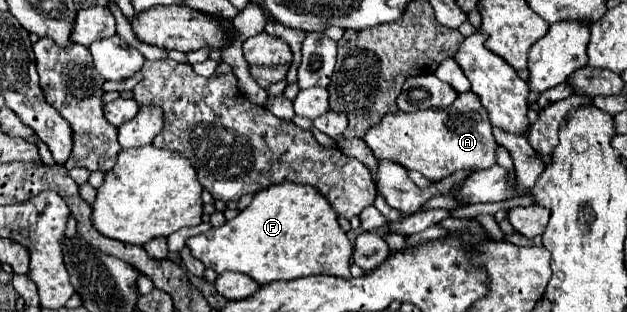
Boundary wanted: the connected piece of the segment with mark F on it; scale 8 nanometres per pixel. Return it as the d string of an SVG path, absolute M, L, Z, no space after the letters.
M280 182L256 192L250 206L238 212L236 218L226 220L224 226L188 238L186 246L190 246L192 256L206 268L214 268L218 274L228 270L242 272L258 284L294 280L312 274L352 278L352 244L340 228L332 206L308 184Z

